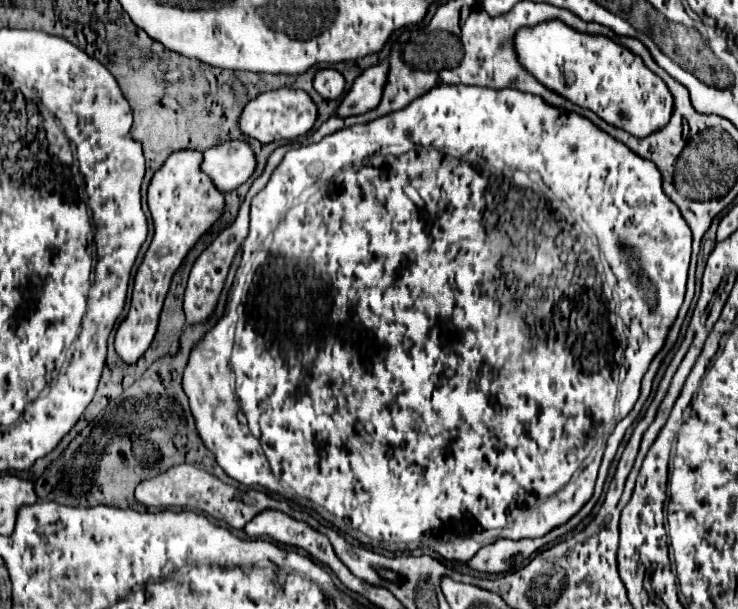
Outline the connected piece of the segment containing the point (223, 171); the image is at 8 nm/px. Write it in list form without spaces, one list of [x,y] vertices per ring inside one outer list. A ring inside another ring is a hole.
[[[230,140],[228,144],[218,144],[218,148],[208,148],[200,168],[212,176],[222,192],[230,192],[254,174],[256,156],[246,140]]]

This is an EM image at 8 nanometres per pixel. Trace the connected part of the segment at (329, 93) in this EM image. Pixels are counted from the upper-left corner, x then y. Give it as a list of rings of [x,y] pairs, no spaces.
[[[332,68],[320,70],[314,78],[314,88],[322,98],[328,98],[328,100],[336,100],[344,92],[344,86],[346,86],[344,76]]]

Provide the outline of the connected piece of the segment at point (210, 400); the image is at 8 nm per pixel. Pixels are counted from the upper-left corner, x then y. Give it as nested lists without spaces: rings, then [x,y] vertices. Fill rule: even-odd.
[[[438,84],[402,110],[380,116],[366,124],[342,128],[326,136],[318,144],[288,150],[266,188],[254,196],[250,212],[250,234],[242,244],[244,252],[236,274],[238,278],[244,278],[244,296],[238,308],[240,322],[236,328],[234,350],[230,336],[232,320],[230,316],[224,316],[192,350],[188,366],[184,370],[184,392],[190,400],[198,434],[204,440],[206,448],[214,452],[216,462],[226,470],[230,478],[238,480],[244,486],[262,486],[282,496],[286,484],[292,488],[294,496],[298,494],[310,498],[314,504],[324,506],[330,514],[346,520],[352,528],[364,532],[378,542],[410,544],[410,550],[432,550],[444,544],[448,560],[466,562],[478,552],[480,544],[486,546],[498,538],[540,538],[552,528],[568,522],[590,500],[606,438],[616,426],[616,420],[612,418],[616,410],[616,394],[620,392],[624,376],[632,376],[632,372],[636,372],[636,396],[640,396],[640,380],[652,358],[664,346],[666,334],[676,320],[676,314],[684,300],[690,246],[690,228],[682,218],[678,206],[664,194],[658,168],[652,166],[650,160],[636,156],[620,140],[608,136],[588,118],[576,112],[566,112],[564,108],[552,108],[548,102],[540,100],[540,96],[516,92],[514,88],[494,90],[464,84]],[[488,238],[498,238],[504,250],[508,250],[512,264],[488,264]],[[244,256],[252,256],[252,260],[244,264]],[[632,260],[640,262],[642,270],[652,280],[656,302],[650,302],[648,292],[640,288],[640,276],[634,282],[630,274]],[[604,267],[611,267],[618,280],[616,294],[622,302],[622,320],[626,324],[628,340],[628,346],[624,350],[624,364],[616,364],[616,352],[620,348],[620,342],[614,328],[614,296],[612,292],[608,292]],[[230,362],[236,372],[236,394],[232,388]],[[626,364],[628,368],[632,368],[632,372],[624,372]],[[240,408],[248,418],[250,432],[260,438],[264,452],[258,446],[256,450],[252,450],[252,440],[238,422]],[[588,456],[592,458],[592,462],[578,472],[582,460]]]

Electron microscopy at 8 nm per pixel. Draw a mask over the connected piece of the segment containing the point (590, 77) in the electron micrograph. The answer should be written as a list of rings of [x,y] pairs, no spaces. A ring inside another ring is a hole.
[[[552,20],[534,28],[522,28],[514,42],[520,64],[532,76],[574,104],[590,108],[608,124],[624,128],[638,138],[668,124],[674,100],[666,84],[636,54],[610,38],[582,34],[560,20]]]

